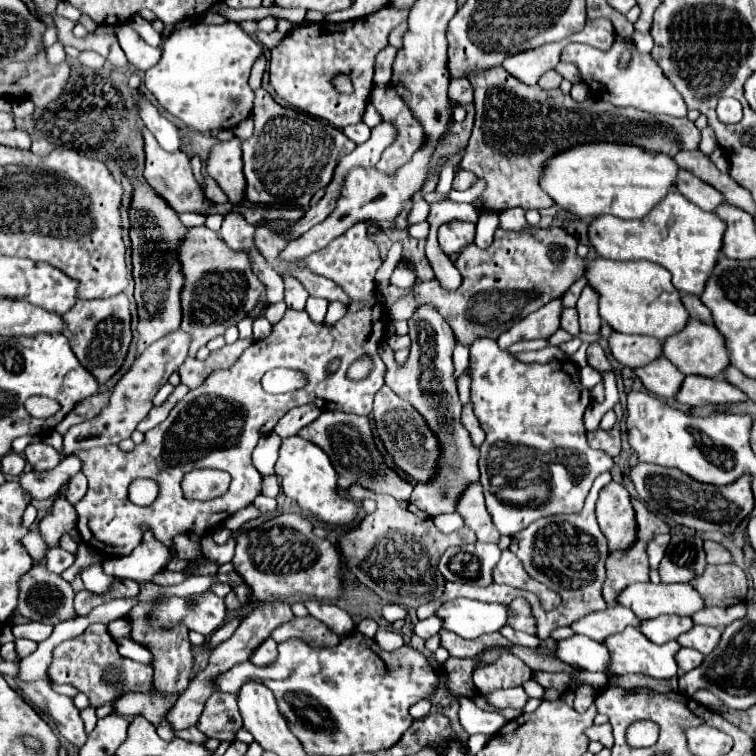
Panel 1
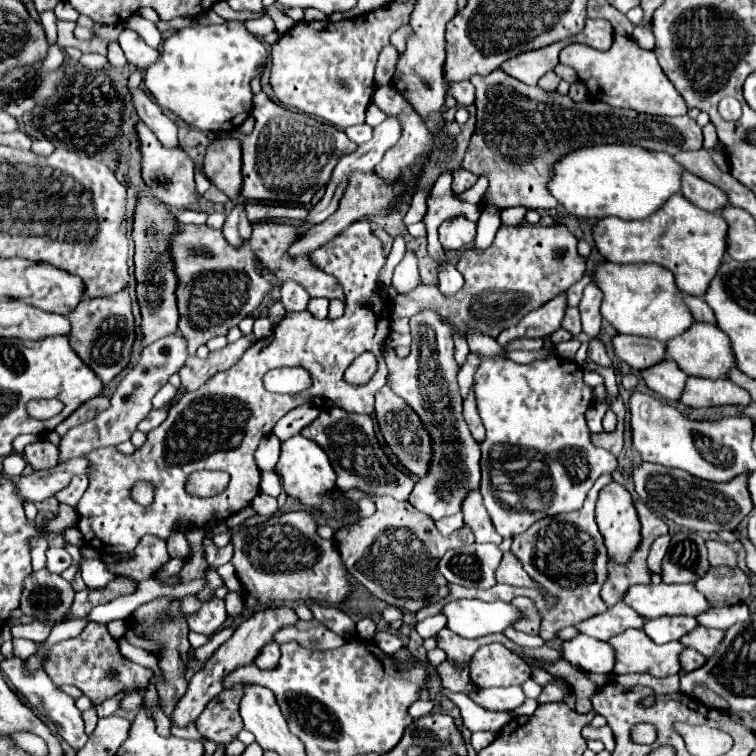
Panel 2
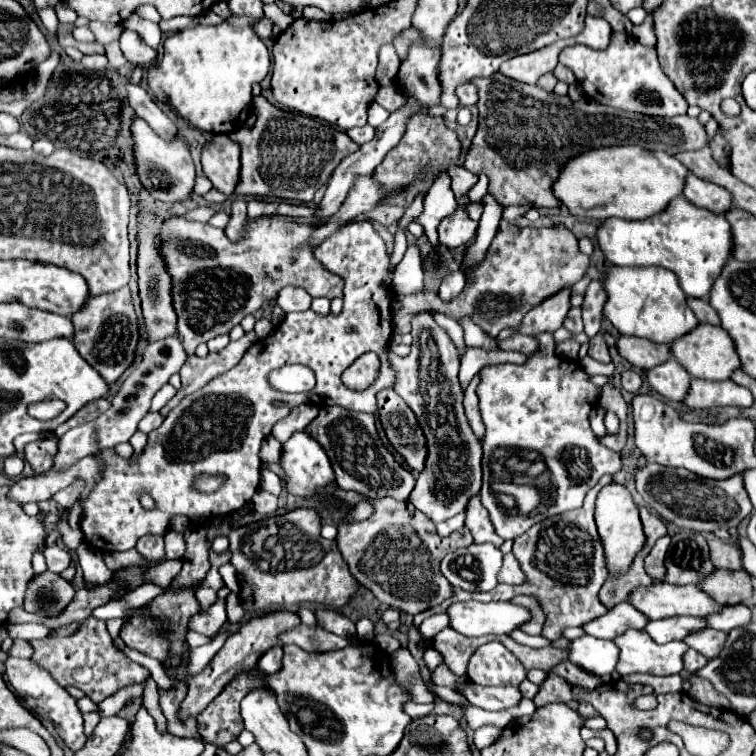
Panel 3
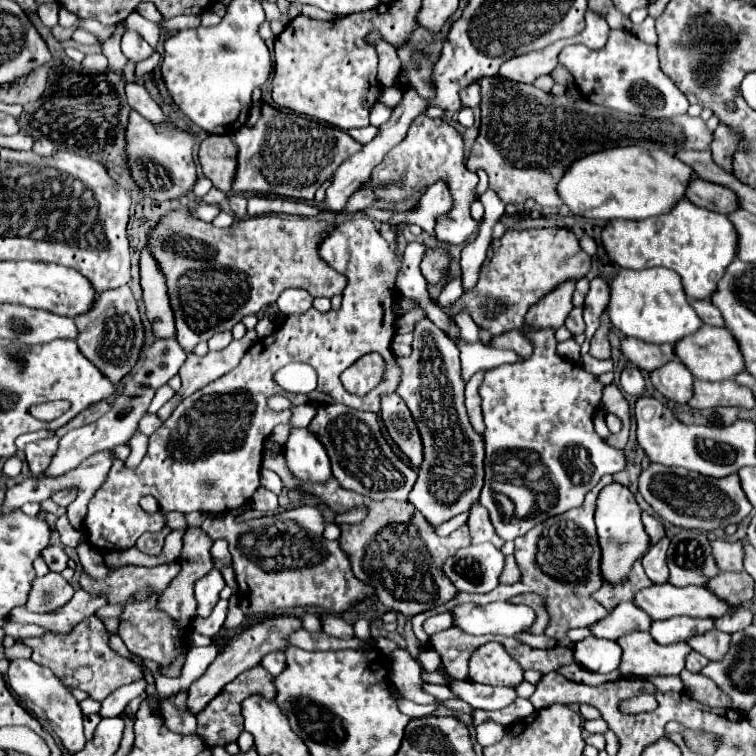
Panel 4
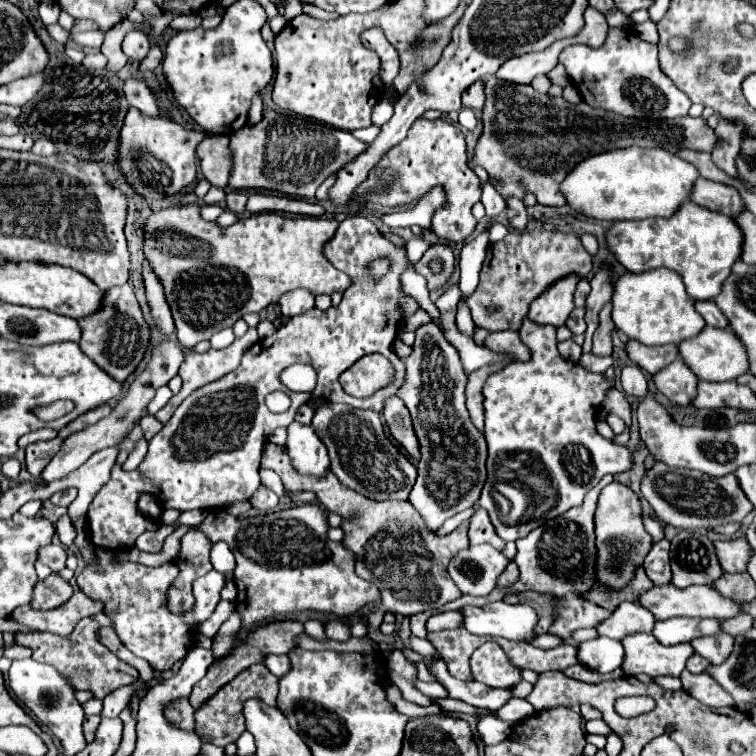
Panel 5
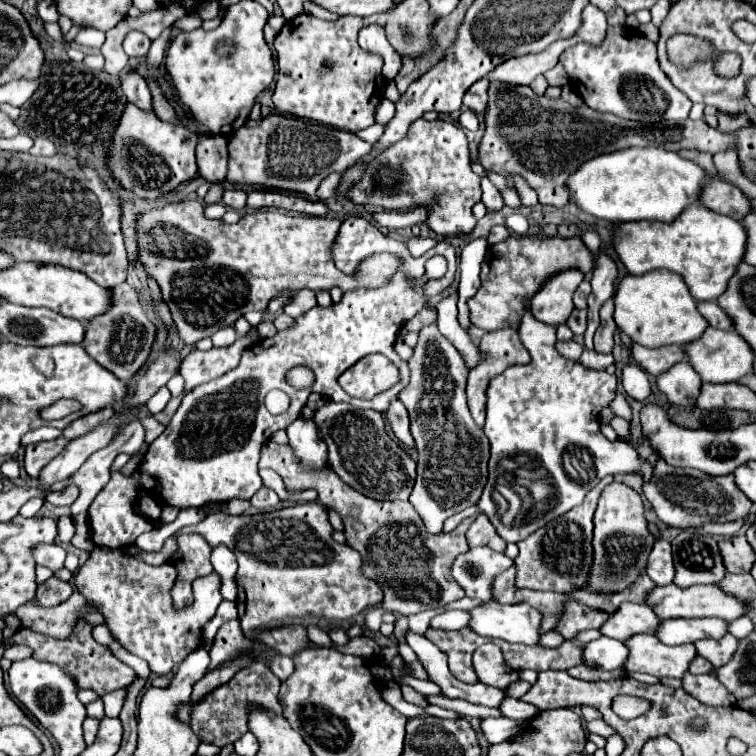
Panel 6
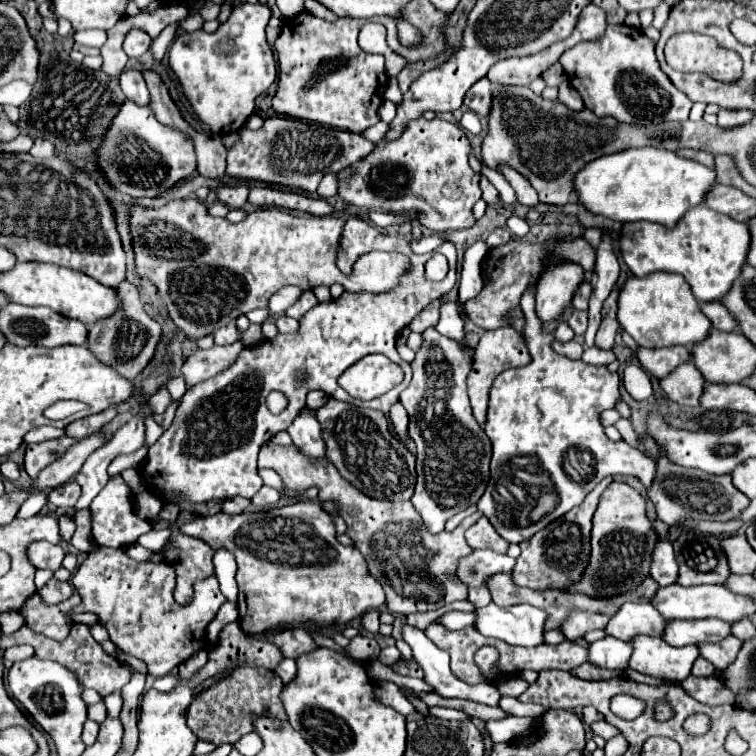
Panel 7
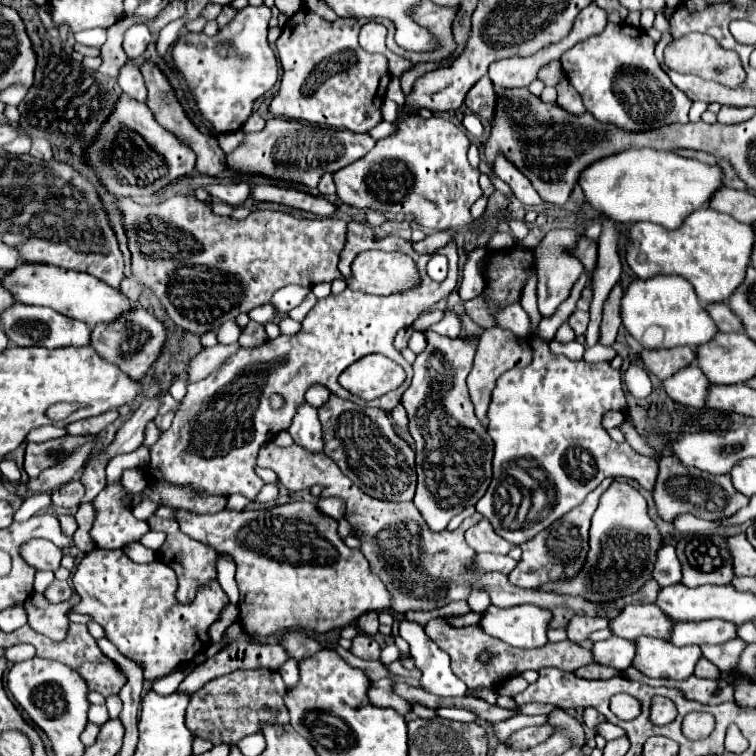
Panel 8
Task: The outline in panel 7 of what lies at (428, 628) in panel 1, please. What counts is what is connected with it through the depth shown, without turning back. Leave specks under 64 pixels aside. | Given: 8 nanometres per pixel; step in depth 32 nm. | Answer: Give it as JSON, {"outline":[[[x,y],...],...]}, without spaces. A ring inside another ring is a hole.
{"outline":[[[448,612],[448,614],[444,614],[444,616],[438,618],[440,624],[446,624],[446,628],[454,628],[454,630],[472,626],[474,620],[476,620],[474,612]]]}

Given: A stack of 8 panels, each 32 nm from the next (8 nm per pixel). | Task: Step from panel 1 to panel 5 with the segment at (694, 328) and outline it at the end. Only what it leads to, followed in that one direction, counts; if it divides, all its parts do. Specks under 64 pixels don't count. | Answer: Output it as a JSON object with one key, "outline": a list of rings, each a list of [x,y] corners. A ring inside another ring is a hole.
{"outline":[[[706,326],[702,330],[702,334],[698,334],[698,338],[694,340],[684,340],[680,344],[680,352],[686,364],[690,364],[690,368],[694,368],[694,374],[700,380],[706,382],[726,382],[726,380],[736,380],[738,376],[750,372],[750,364],[748,364],[748,352],[746,346],[742,344],[742,340],[730,330],[730,328],[710,328]]]}

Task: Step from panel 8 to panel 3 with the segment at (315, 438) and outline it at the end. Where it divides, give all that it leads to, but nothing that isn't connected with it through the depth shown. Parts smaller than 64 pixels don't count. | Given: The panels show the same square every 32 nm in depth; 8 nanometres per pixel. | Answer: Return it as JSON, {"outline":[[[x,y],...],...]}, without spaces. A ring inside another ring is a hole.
{"outline":[[[304,430],[302,432],[294,432],[284,444],[282,444],[282,466],[286,470],[286,488],[288,492],[296,494],[296,496],[304,496],[304,498],[312,498],[316,496],[316,490],[330,484],[334,480],[334,472],[330,466],[330,460],[324,452],[324,448]]]}

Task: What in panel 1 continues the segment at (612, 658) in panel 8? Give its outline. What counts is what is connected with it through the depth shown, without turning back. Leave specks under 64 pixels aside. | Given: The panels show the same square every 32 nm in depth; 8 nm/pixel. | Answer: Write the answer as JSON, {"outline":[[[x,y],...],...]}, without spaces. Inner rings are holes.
{"outline":[[[580,634],[560,640],[556,656],[576,670],[606,672],[610,666],[610,650],[606,648],[606,644]]]}

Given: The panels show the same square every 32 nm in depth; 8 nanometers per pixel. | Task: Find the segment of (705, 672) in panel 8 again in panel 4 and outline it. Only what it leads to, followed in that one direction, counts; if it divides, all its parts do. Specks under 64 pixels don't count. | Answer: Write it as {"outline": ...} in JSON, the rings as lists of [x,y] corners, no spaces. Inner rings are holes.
{"outline":[[[694,650],[686,658],[686,670],[690,670],[690,672],[700,672],[706,664],[708,664],[708,660],[704,656],[698,656],[698,652],[694,652]]]}

